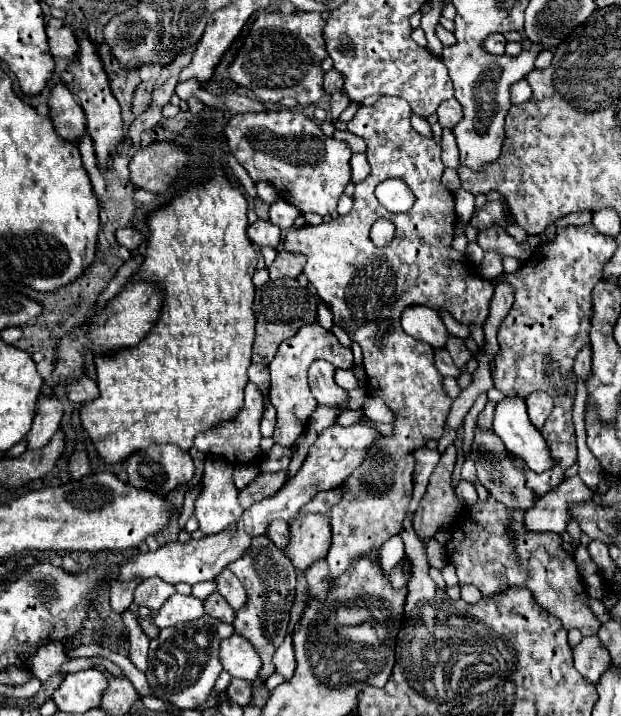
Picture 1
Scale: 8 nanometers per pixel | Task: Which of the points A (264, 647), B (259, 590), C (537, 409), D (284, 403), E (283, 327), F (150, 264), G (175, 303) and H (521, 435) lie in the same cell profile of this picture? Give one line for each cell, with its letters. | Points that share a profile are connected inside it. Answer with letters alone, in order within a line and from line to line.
A B
C
D
E
F G
H

